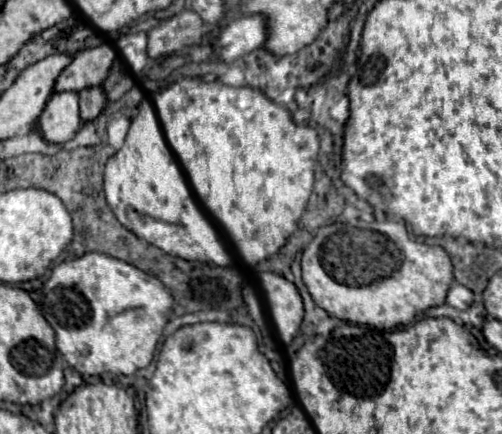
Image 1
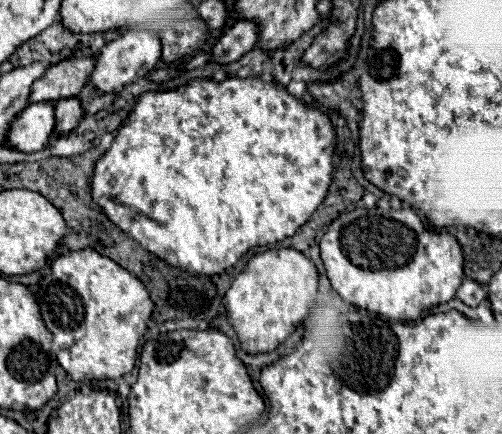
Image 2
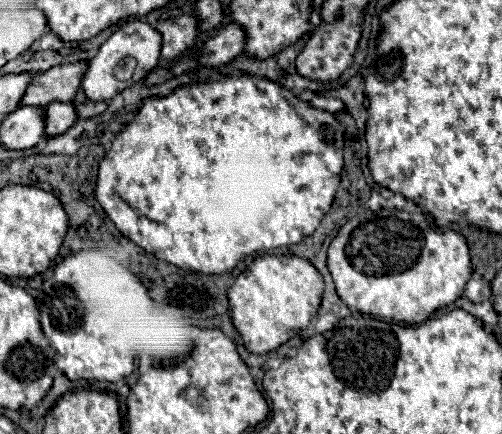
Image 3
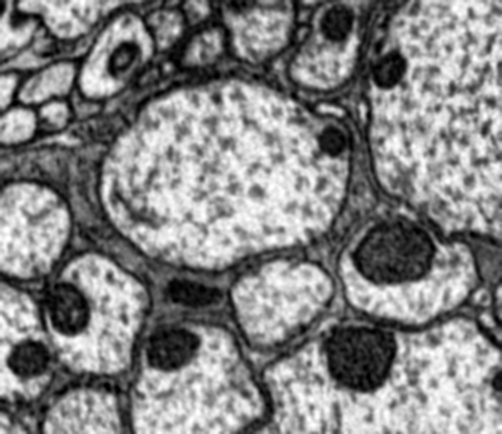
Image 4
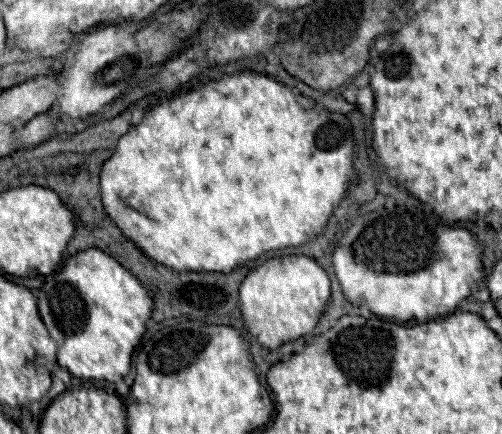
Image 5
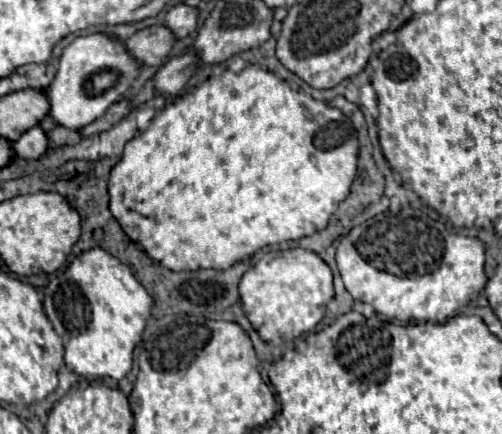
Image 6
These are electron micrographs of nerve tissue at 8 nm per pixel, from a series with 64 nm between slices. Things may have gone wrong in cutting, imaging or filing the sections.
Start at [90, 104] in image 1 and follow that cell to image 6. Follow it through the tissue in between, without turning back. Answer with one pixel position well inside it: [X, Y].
[31, 146]

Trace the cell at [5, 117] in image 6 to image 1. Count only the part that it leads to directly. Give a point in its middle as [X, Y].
[92, 68]

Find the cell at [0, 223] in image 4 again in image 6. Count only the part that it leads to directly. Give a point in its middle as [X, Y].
[35, 232]

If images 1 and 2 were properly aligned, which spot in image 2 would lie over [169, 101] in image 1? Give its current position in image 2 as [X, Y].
[184, 94]

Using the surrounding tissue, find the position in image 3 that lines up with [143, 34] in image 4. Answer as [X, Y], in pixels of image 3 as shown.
[144, 44]

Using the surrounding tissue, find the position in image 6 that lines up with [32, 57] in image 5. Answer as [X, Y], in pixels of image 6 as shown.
[23, 62]

